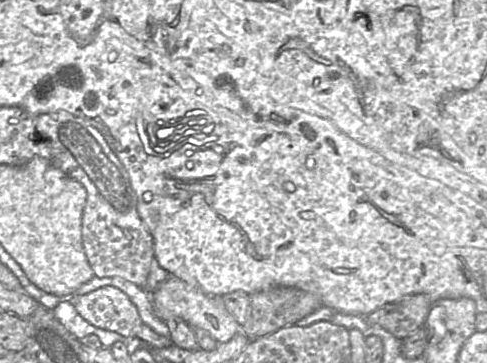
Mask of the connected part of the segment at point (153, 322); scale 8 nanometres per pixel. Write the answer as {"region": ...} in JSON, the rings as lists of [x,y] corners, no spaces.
{"region":[[[94,276],[91,280],[74,291],[71,296],[62,298],[62,300],[89,293],[103,286],[114,286],[123,291],[137,307],[144,325],[149,326],[159,335],[170,337],[170,332],[166,323],[154,313],[150,295],[141,287],[124,278]]]}

